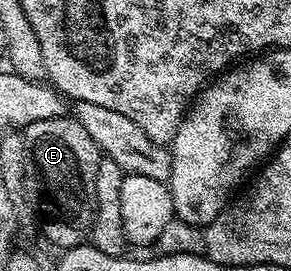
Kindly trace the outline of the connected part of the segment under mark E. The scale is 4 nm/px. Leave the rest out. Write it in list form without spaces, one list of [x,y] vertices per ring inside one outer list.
[[[72,116],[36,120],[21,131],[26,153],[27,179],[25,189],[34,193],[34,214],[38,217],[38,230],[54,246],[69,248],[81,246],[91,237],[94,229],[94,197],[96,196],[96,168],[100,151],[92,136],[84,132],[81,122]]]

